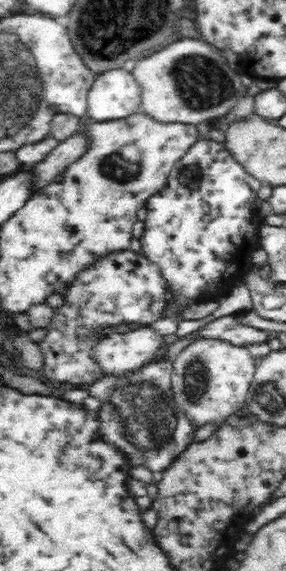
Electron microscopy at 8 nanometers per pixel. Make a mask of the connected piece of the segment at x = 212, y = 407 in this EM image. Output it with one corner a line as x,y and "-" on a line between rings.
224,340
193,341
183,347
172,362
170,377
174,404
197,429
205,424
221,425
243,408
253,375
253,356
247,347

